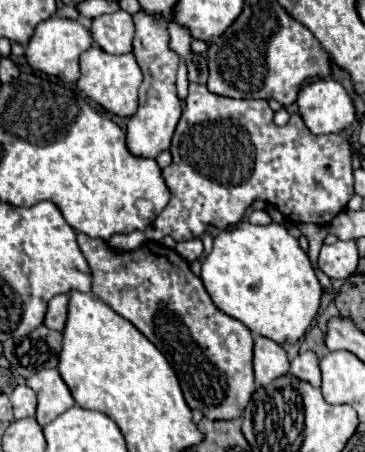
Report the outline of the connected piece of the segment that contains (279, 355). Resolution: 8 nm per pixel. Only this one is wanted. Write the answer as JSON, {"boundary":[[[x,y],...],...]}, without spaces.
{"boundary":[[[256,336],[254,338],[254,372],[256,372],[256,384],[264,386],[272,380],[284,376],[288,372],[288,358],[280,344]]]}

